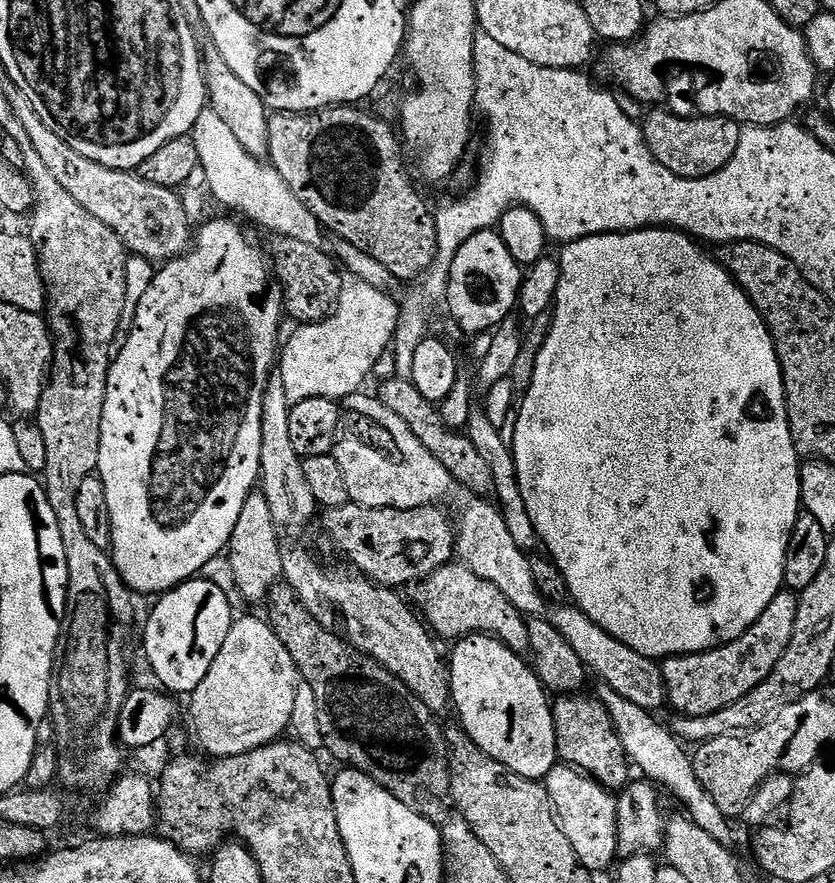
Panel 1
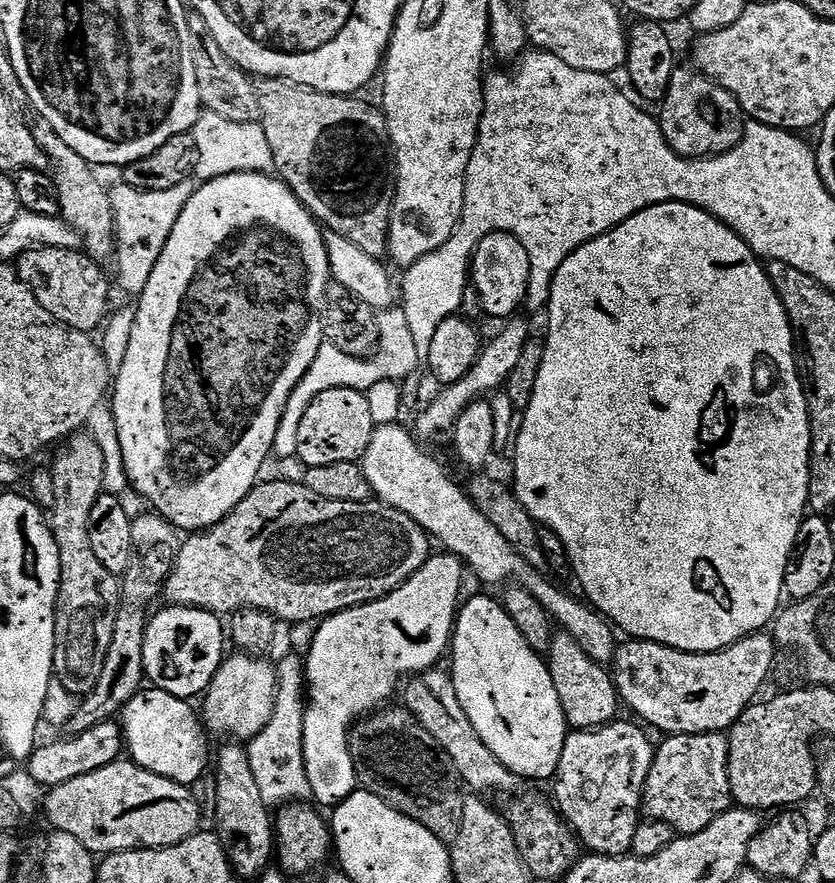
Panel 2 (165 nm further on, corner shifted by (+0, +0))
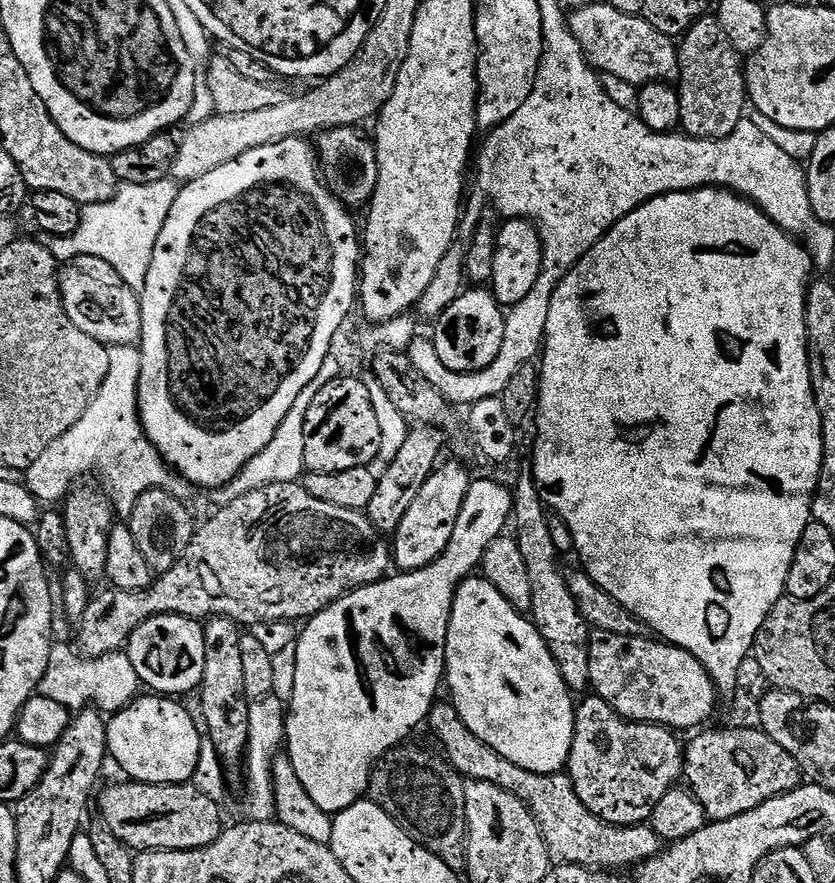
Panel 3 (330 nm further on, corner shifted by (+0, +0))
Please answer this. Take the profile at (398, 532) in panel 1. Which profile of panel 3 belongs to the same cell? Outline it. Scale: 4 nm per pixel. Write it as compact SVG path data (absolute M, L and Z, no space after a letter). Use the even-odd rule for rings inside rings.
M300 482L267 484L217 509L201 528L199 525L193 531L190 546L180 553L176 565L168 572L159 573L150 587L131 592L108 586L105 592L97 596L95 593L89 599L86 610L78 617L80 629L75 640L85 657L121 651L134 630L152 616L187 616L189 620L199 621L225 616L241 626L276 620L304 622L355 588L365 588L385 579L394 564L391 543L385 533L374 527L367 511L346 510L330 502L318 502Z

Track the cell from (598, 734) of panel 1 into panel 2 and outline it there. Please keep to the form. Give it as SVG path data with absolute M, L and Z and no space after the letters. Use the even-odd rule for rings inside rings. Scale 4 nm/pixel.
M566 631L555 633L546 653L550 678L554 678L554 690L558 690L558 702L562 702L562 714L569 729L600 728L617 719L622 701L616 690L613 673L605 665L594 662L578 642Z

